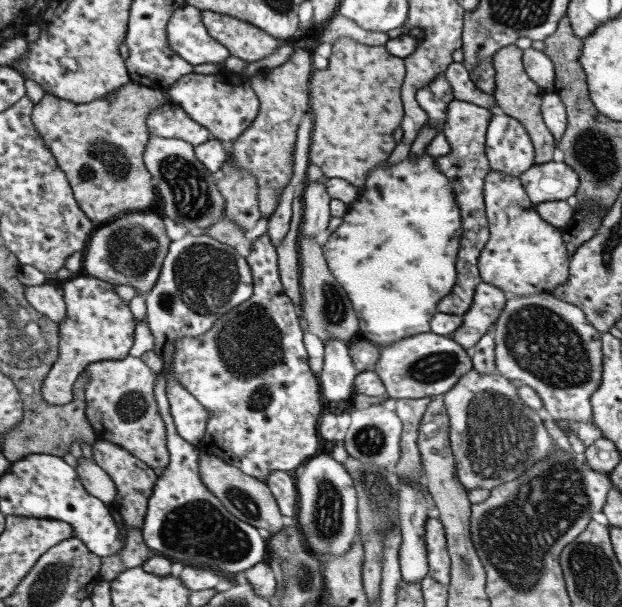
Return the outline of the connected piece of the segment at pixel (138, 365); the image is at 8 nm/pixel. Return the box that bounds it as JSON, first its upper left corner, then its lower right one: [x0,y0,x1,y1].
[84,355,169,469]

